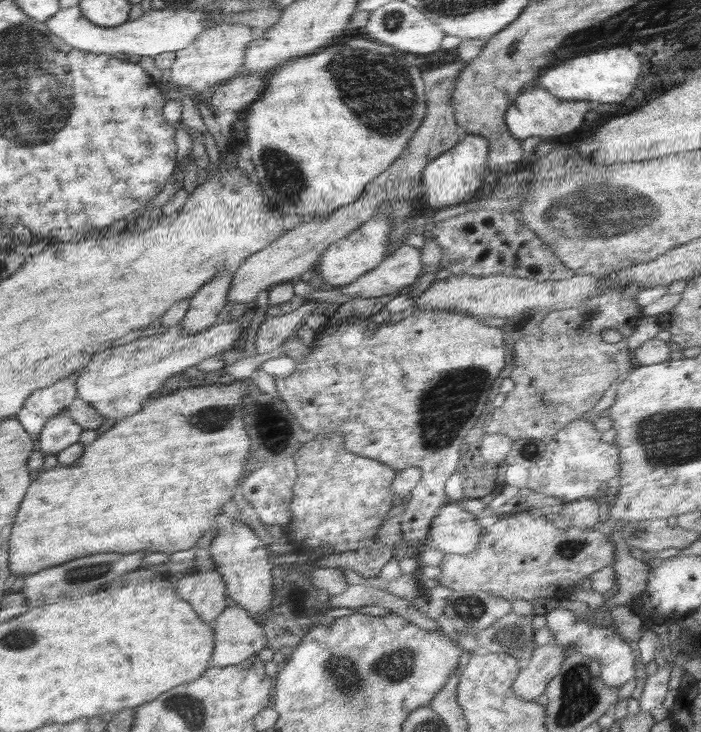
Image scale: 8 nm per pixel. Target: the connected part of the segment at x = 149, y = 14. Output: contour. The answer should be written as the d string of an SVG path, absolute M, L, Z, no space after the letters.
M79 4L61 9L44 24L49 28L49 32L53 32L55 36L60 37L66 41L66 44L74 48L86 52L115 54L136 60L142 56L155 57L162 53L175 53L192 44L198 38L198 34L208 30L209 27L206 25L208 16L210 16L210 20L214 20L214 10L206 13L206 7L207 5L204 5L194 9L177 11L162 9L156 10L156 12L147 9L144 15L136 20L128 20L117 27L103 27L88 20L82 14Z

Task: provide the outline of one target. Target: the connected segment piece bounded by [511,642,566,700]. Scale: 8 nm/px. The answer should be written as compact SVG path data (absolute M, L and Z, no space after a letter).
M553 642L544 647L534 648L526 668L520 668L512 690L522 700L535 700L544 694L547 684L560 671L566 659L564 648Z

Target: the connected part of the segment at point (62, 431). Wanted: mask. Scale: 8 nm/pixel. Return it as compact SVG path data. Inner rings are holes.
M68 410L60 411L58 415L50 417L44 429L36 437L37 449L45 455L64 451L71 444L77 443L81 438L81 424L74 421Z

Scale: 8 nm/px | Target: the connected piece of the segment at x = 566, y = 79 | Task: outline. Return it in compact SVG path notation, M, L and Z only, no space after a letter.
M614 46L606 50L596 50L584 56L576 56L572 60L566 60L554 68L542 71L536 78L550 94L556 98L567 101L598 100L602 104L606 102L622 102L630 96L634 90L634 84L640 74L640 60L638 54L624 46Z

